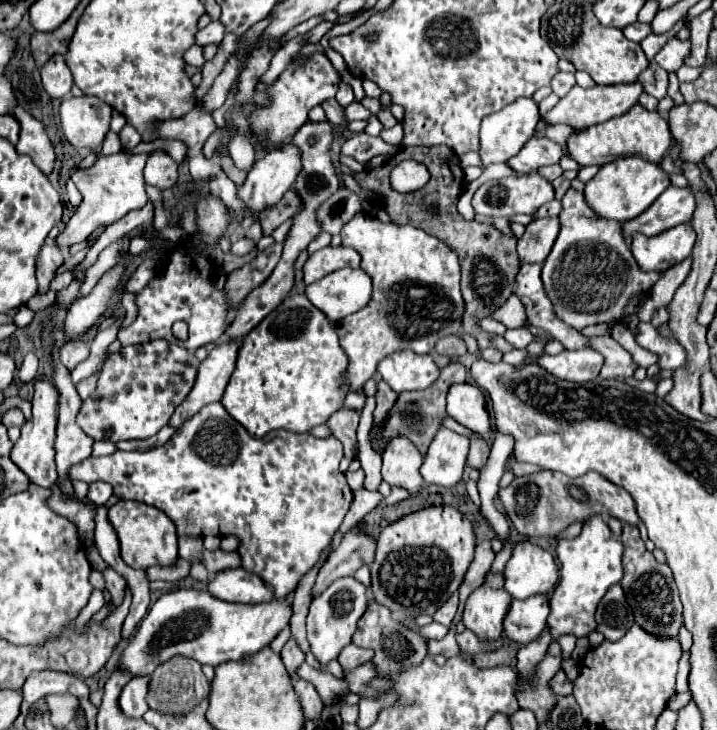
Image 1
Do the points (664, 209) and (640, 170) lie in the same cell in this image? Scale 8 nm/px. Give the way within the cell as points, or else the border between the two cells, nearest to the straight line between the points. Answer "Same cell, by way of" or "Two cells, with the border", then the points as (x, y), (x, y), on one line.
Two cells, with the border (622, 223), (629, 223), (631, 220), (637, 219), (637, 216), (640, 216), (643, 212), (648, 211), (656, 203), (657, 198), (672, 185)

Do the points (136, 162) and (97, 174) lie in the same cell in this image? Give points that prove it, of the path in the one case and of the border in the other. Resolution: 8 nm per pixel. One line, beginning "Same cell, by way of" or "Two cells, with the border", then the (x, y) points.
Same cell, by way of (134, 165)

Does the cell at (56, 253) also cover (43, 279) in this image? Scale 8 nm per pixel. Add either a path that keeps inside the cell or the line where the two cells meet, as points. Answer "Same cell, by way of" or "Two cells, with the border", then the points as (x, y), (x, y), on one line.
Same cell, by way of (48, 257)

